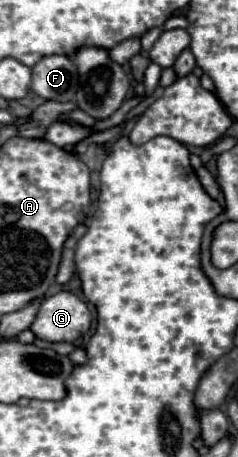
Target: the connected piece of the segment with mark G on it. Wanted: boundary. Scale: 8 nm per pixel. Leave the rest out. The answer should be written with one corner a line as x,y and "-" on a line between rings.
57,292
55,296
45,298
41,302
35,322
31,324
31,330
35,332
35,336
47,342
75,342
79,336
87,334
89,328
91,328
91,312
87,304
71,292

